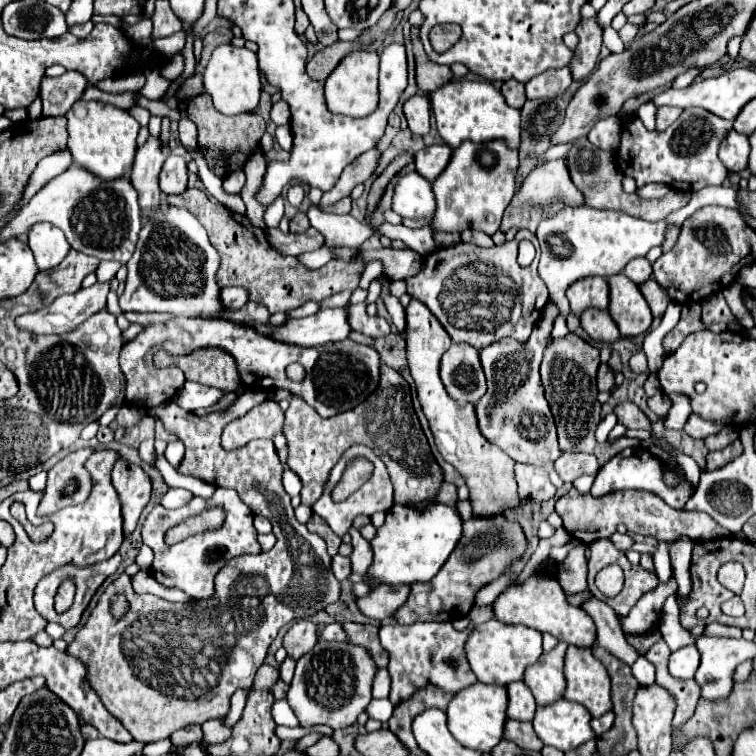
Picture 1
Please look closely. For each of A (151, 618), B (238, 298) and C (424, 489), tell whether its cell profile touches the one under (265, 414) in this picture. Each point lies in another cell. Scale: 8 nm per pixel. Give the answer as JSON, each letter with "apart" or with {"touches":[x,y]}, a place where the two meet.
{"A":{"touches":[248,441]},"B":"apart","C":{"touches":[283,422]}}

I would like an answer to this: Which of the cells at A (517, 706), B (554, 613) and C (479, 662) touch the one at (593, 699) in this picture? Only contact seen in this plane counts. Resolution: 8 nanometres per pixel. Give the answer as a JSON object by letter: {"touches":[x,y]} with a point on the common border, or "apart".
{"A":"apart","B":{"touches":[579,648]},"C":"apart"}

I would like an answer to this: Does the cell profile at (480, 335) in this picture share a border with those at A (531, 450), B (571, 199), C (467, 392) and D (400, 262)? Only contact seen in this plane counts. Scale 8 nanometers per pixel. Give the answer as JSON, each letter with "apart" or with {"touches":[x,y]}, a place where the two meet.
{"A":{"touches":[515,338]},"B":{"touches":[526,229]},"C":{"touches":[468,344]},"D":{"touches":[419,272]}}

